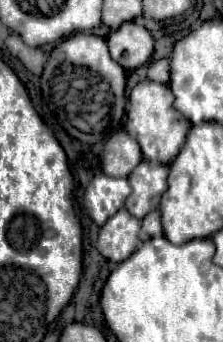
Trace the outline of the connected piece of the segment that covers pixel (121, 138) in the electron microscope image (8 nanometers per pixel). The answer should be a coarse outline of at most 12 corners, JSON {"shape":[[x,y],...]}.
{"shape":[[128,132],[104,144],[102,170],[126,178],[142,162],[140,146]]}

